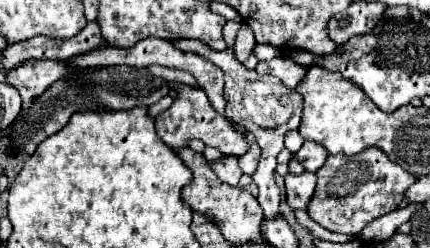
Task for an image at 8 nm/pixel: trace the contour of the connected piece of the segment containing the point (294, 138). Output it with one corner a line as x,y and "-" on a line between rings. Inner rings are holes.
288,131
286,133
286,149
290,153
296,153
302,147
302,143
304,143
304,139
302,139
302,135
298,131

